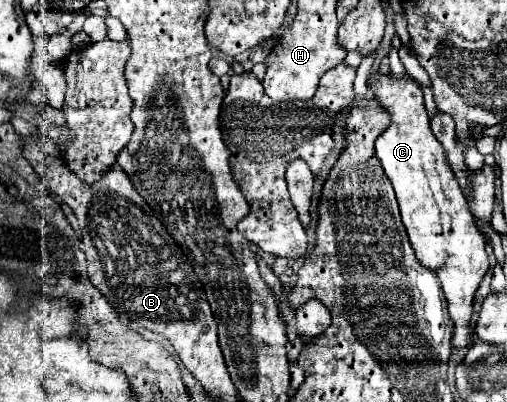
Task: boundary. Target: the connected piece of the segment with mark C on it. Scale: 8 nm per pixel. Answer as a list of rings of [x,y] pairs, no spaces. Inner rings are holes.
[[[376,75],[374,95],[388,107],[392,123],[380,139],[376,139],[376,155],[394,185],[396,199],[400,205],[402,223],[416,251],[416,259],[422,267],[434,271],[440,279],[448,315],[454,323],[452,349],[466,349],[472,345],[472,315],[474,315],[474,295],[480,287],[482,277],[490,269],[490,259],[486,253],[486,239],[476,229],[470,207],[446,165],[444,149],[440,141],[432,135],[430,117],[424,107],[422,89],[410,79],[396,79],[394,75]]]

